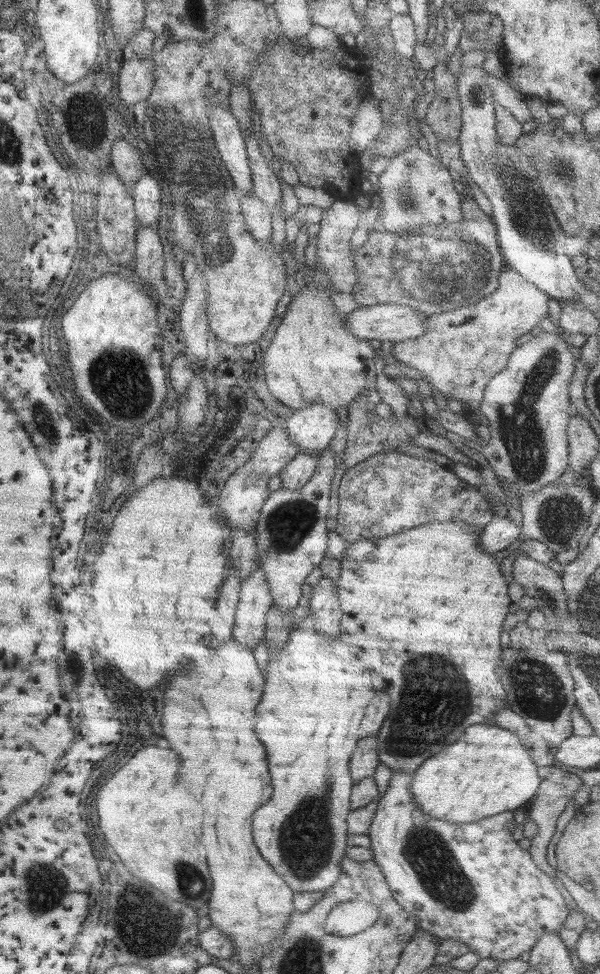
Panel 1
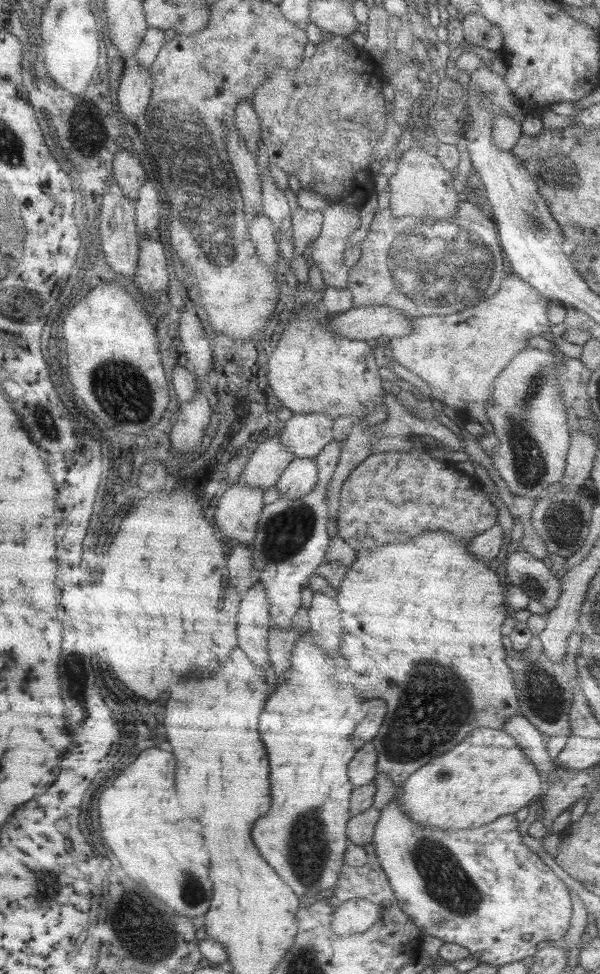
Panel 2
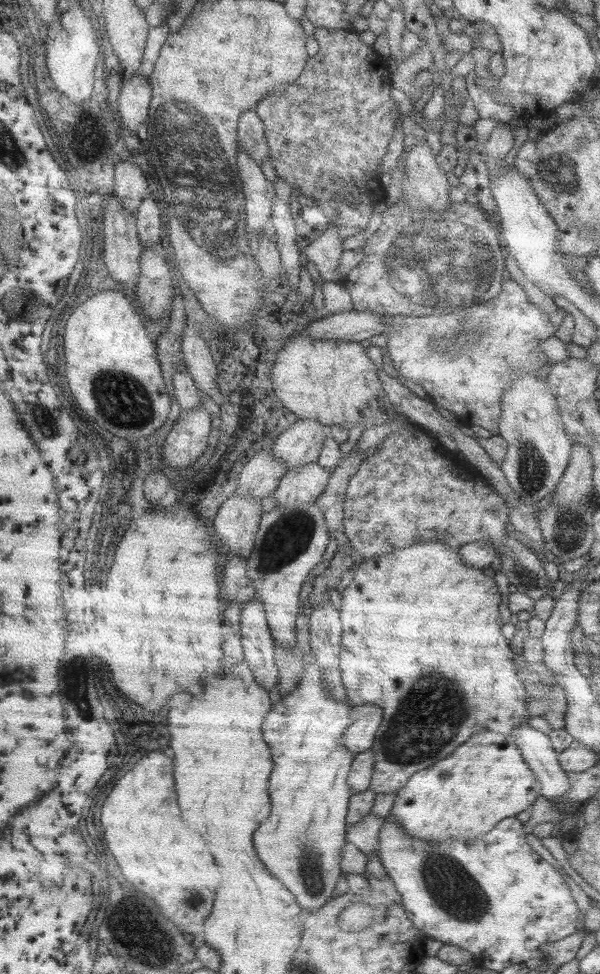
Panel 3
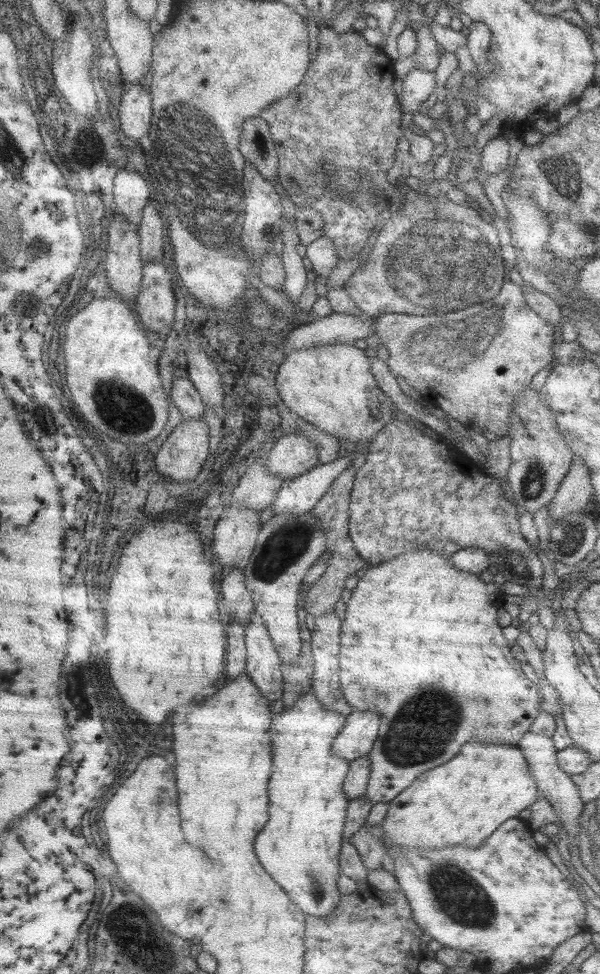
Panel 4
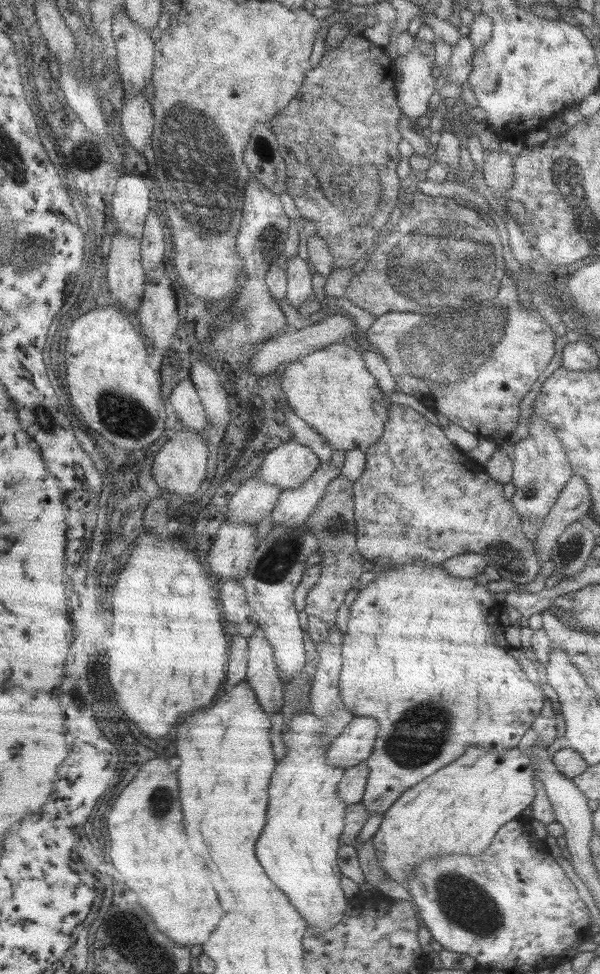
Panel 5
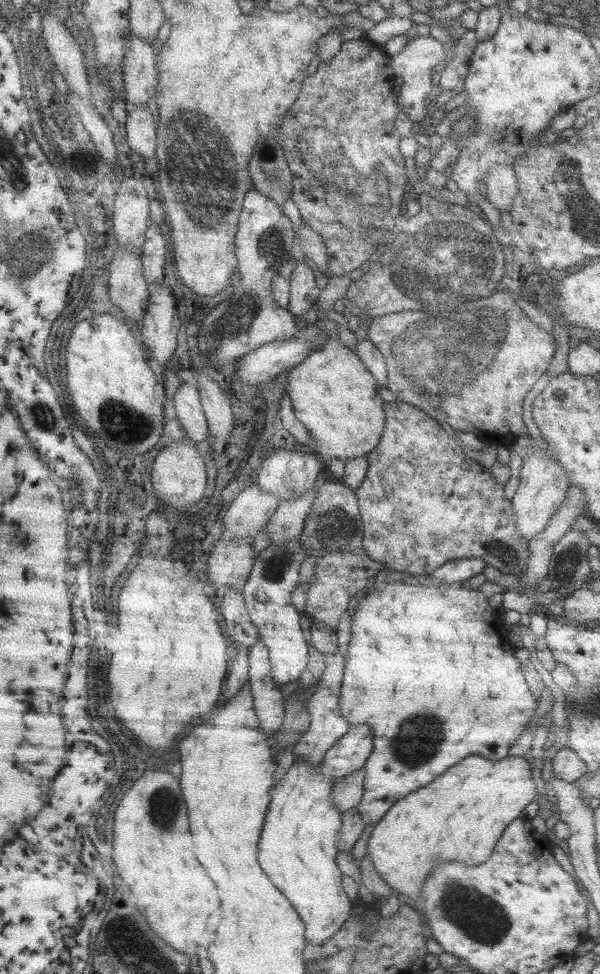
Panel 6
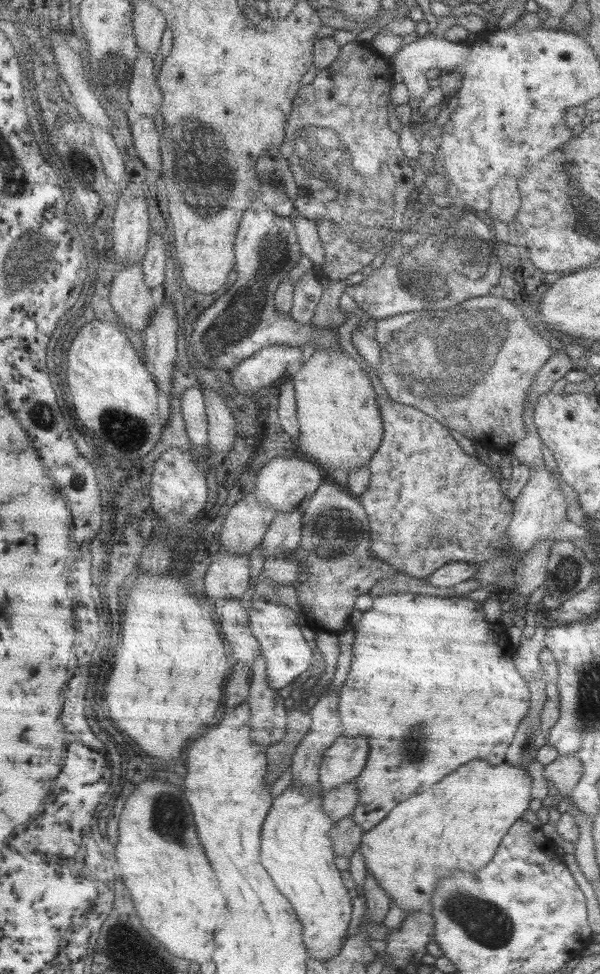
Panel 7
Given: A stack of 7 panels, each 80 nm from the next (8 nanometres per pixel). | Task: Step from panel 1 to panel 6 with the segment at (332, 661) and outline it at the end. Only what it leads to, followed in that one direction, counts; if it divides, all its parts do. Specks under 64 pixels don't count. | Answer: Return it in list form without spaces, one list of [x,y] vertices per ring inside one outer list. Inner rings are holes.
[[[293,760],[293,764],[283,774],[279,784],[273,782],[273,786],[269,788],[270,801],[266,808],[259,844],[257,844],[257,862],[261,870],[267,874],[271,884],[277,886],[277,890],[295,909],[304,924],[304,940],[309,944],[323,944],[331,938],[348,919],[352,908],[352,903],[341,888],[342,872],[334,861],[338,853],[336,840],[341,826],[341,816],[336,808],[332,807],[331,786],[333,786],[333,780],[321,774],[320,765],[309,767],[305,761]]]

